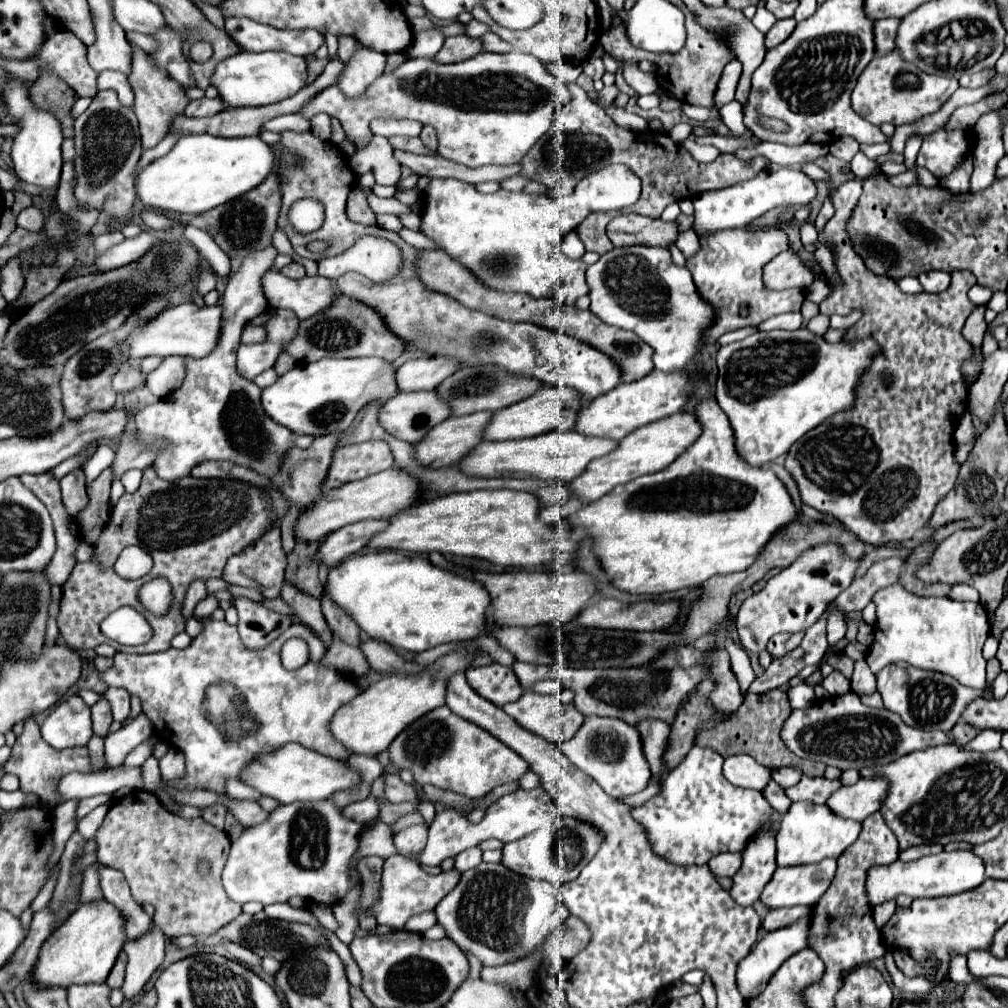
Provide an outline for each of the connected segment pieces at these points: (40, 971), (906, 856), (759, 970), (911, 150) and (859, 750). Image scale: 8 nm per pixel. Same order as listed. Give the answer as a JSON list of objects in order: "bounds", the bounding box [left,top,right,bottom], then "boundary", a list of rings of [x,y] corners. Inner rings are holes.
[{"bounds":[33,900,125,988],"boundary":[[[107,900],[79,904],[79,908],[63,922],[63,926],[43,942],[33,978],[37,984],[63,988],[87,982],[103,984],[125,942],[125,916],[117,910],[117,906]]]},{"bounds":[899,846,931,862],"boundary":[[[913,846],[913,848],[903,850],[903,852],[899,854],[899,858],[901,858],[903,862],[907,862],[907,860],[917,860],[917,858],[921,858],[921,856],[927,856],[927,854],[931,854],[931,846]]]},{"bounds":[736,916,811,1000],"boundary":[[[805,916],[797,922],[793,922],[793,926],[785,926],[781,930],[775,930],[775,932],[769,932],[757,946],[755,950],[751,950],[751,954],[745,958],[745,962],[738,964],[736,972],[736,982],[741,996],[745,1000],[753,998],[755,994],[761,994],[761,990],[765,990],[769,978],[777,972],[777,968],[793,954],[797,954],[799,950],[807,948],[809,944],[809,926],[811,926],[811,918]]]},{"bounds":[905,136,921,170],"boundary":[[[917,136],[917,138],[909,138],[909,142],[907,142],[907,148],[905,148],[905,166],[909,168],[909,170],[913,170],[915,168],[915,158],[917,158],[917,150],[919,150],[919,146],[921,146],[921,138]]]},{"bounds":[781,692,949,770],"boundary":[[[855,692],[843,696],[831,696],[827,700],[817,700],[807,708],[793,710],[787,722],[783,724],[781,738],[791,752],[799,758],[823,762],[827,766],[837,766],[841,770],[861,770],[861,766],[883,766],[895,762],[897,758],[925,750],[931,746],[947,744],[949,738],[941,730],[917,730],[901,722],[899,714],[893,714],[887,708],[869,708],[865,706]]]}]

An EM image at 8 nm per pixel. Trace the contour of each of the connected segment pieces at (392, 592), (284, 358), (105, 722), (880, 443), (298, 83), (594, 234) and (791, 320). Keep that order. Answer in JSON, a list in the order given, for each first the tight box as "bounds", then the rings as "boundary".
[{"bounds":[325,550,489,652],"boundary":[[[395,550],[365,552],[345,558],[335,570],[329,572],[325,590],[341,608],[345,608],[353,616],[353,620],[367,636],[383,638],[393,648],[401,648],[407,652],[423,652],[439,644],[473,640],[481,636],[485,628],[485,614],[489,608],[489,592],[483,586],[477,586],[473,578],[437,568],[423,556],[409,556]]]},{"bounds":[273,352,295,376],"boundary":[[[281,352],[273,368],[275,368],[275,372],[277,372],[279,376],[281,376],[281,374],[285,374],[285,372],[289,372],[289,370],[291,370],[293,366],[295,366],[295,360],[293,360],[293,356],[289,356],[289,354],[285,354],[285,352]]]},{"bounds":[91,696,113,738],"boundary":[[[101,696],[101,700],[91,708],[91,714],[93,714],[93,730],[95,730],[95,734],[101,736],[101,738],[105,738],[107,732],[109,732],[111,722],[113,722],[109,702]]]},{"bounds":[785,152,975,546],"boundary":[[[857,152],[851,160],[851,170],[855,178],[841,184],[831,194],[835,216],[819,232],[819,242],[837,254],[835,268],[841,278],[841,284],[829,282],[831,294],[821,302],[821,312],[827,316],[847,316],[853,308],[863,308],[863,318],[853,324],[845,338],[855,340],[871,336],[881,344],[883,354],[873,358],[871,368],[857,386],[855,406],[851,410],[831,416],[821,426],[813,428],[803,438],[799,438],[799,442],[791,446],[785,460],[785,468],[797,480],[801,498],[807,506],[813,506],[815,510],[833,516],[859,540],[873,546],[881,546],[891,540],[913,538],[913,534],[921,530],[931,518],[937,502],[945,498],[945,494],[955,484],[959,464],[953,458],[953,432],[959,424],[961,414],[965,412],[967,402],[967,388],[965,378],[961,374],[961,364],[965,358],[971,356],[973,350],[971,344],[963,338],[961,328],[975,308],[975,304],[967,298],[967,290],[975,284],[975,278],[967,270],[951,272],[951,284],[941,294],[905,294],[899,290],[895,280],[873,274],[871,270],[867,270],[863,260],[857,258],[851,248],[851,242],[847,240],[845,224],[861,196],[863,178],[873,174],[877,168],[879,164],[875,160],[869,160],[863,152]]]},{"bounds":[211,52,307,108],"boundary":[[[239,52],[235,56],[221,60],[211,74],[211,86],[215,86],[223,102],[233,108],[265,106],[265,104],[281,102],[297,94],[305,86],[305,80],[307,80],[305,58],[285,52],[257,52],[257,54]]]},{"bounds":[577,214,613,254],"boundary":[[[591,214],[583,220],[583,224],[579,224],[577,232],[581,236],[581,240],[585,242],[587,250],[593,250],[597,254],[605,254],[607,250],[613,248],[613,244],[609,242],[607,234],[605,234],[605,226],[609,222],[599,222],[599,214]]]},{"bounds":[759,312,803,330],"boundary":[[[795,312],[795,314],[781,314],[781,316],[775,316],[775,318],[765,320],[765,322],[759,326],[759,330],[771,330],[771,328],[797,330],[801,324],[803,324],[803,316],[801,316],[801,312]]]}]

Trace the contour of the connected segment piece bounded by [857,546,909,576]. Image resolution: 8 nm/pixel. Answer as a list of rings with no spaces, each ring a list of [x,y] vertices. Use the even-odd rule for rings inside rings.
[[[873,548],[867,556],[865,556],[865,560],[863,560],[863,564],[861,564],[861,568],[859,568],[859,572],[857,572],[857,576],[863,576],[865,572],[867,572],[867,568],[873,564],[873,562],[877,562],[877,560],[883,560],[883,558],[891,558],[891,556],[899,556],[899,558],[907,558],[907,554],[909,552],[905,552],[905,550],[895,550],[895,548]]]

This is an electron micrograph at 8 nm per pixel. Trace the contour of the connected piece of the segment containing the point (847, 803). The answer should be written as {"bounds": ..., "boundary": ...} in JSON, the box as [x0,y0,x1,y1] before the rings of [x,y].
{"bounds":[827,778,889,822],"boundary":[[[859,778],[857,784],[841,786],[837,792],[833,792],[827,800],[827,806],[843,818],[861,822],[879,810],[887,790],[889,782],[885,782],[885,778]]]}

